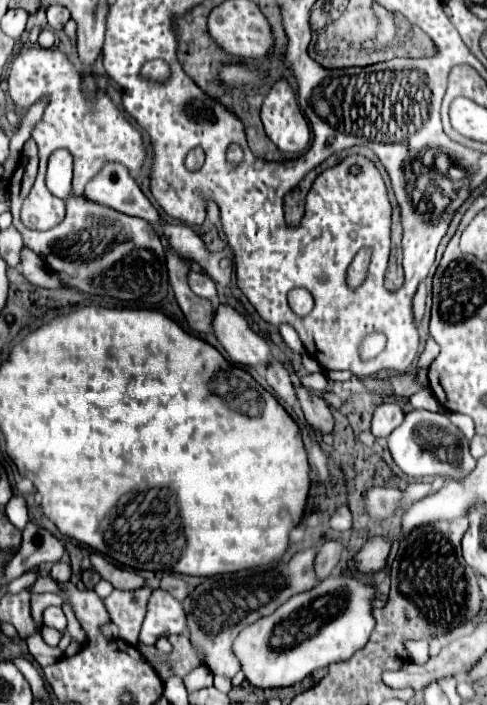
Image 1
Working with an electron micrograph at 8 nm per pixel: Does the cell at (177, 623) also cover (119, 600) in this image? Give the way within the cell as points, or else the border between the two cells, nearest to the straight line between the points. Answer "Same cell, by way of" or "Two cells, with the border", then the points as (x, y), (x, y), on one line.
Two cells, with the border (138, 641), (140, 631), (142, 628), (142, 623), (144, 622), (145, 614), (147, 611), (148, 599), (149, 596), (152, 594), (153, 590)

